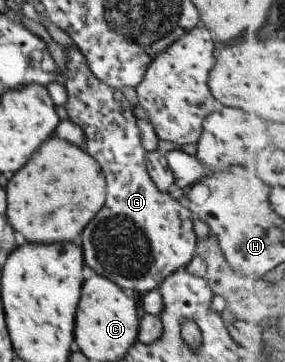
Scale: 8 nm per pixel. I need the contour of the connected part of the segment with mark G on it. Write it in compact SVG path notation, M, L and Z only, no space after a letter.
M62 46L62 50L65 54L66 60L66 70L63 70L61 78L63 79L62 88L66 90L67 99L63 104L68 116L68 121L73 122L74 124L78 124L80 128L82 128L82 132L85 136L84 146L86 146L86 154L90 154L96 163L100 164L100 170L103 172L104 178L106 180L106 200L104 201L104 206L102 206L102 210L98 210L98 214L90 220L90 224L88 224L88 228L84 228L82 230L82 256L84 256L84 264L88 266L88 268L92 268L98 276L102 276L102 278L107 278L110 282L114 282L114 284L118 284L120 289L126 290L126 292L132 292L132 296L136 293L146 293L147 291L156 289L157 286L162 282L168 275L172 274L175 270L179 268L185 267L189 262L192 256L195 255L196 249L196 239L194 236L194 231L192 230L192 213L188 208L181 206L177 200L174 200L171 196L168 196L167 192L162 192L156 188L156 185L152 182L152 179L148 176L146 172L146 167L144 166L144 158L146 151L142 148L142 144L140 142L140 137L138 137L138 129L136 128L136 123L134 123L135 116L133 114L133 106L124 99L121 94L120 89L114 89L112 87L108 87L104 85L104 83L100 83L92 73L90 73L90 69L86 66L86 61L82 57L80 51L76 46Z

